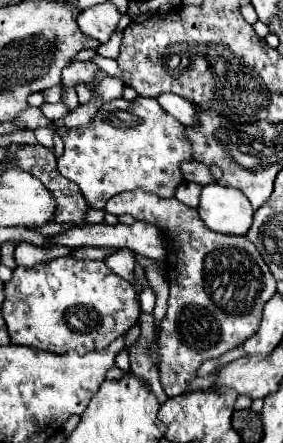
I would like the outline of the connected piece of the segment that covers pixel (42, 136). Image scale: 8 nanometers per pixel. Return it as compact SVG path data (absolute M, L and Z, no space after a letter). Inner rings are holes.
M50 123L48 127L38 127L38 129L34 131L38 143L44 145L46 149L50 149L50 151L54 149L54 129L56 129L56 123Z

